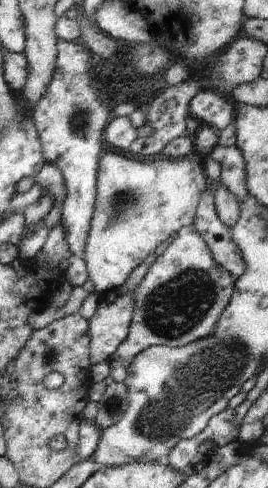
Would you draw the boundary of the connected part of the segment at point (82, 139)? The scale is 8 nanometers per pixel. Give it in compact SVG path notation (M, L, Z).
M58 39L57 66L44 97L28 115L34 120L47 163L61 170L67 189L61 224L70 251L82 257L89 234L97 190L97 171L103 151L104 130L112 111L101 99L98 82L91 72L93 54L81 42Z

